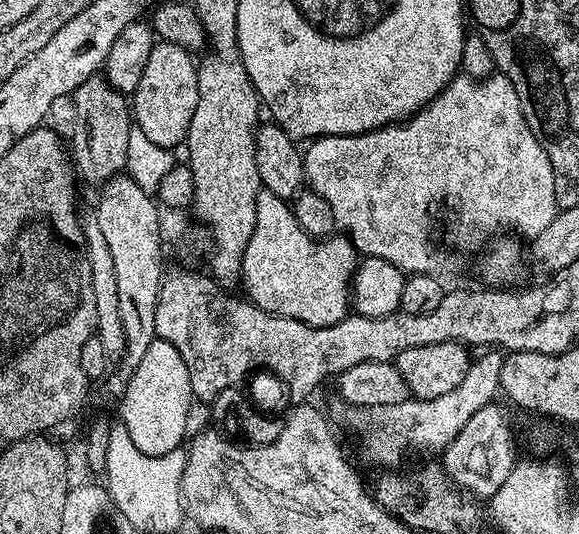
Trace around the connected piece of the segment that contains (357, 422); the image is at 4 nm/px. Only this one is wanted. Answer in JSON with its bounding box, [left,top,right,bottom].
[342,350,503,470]

